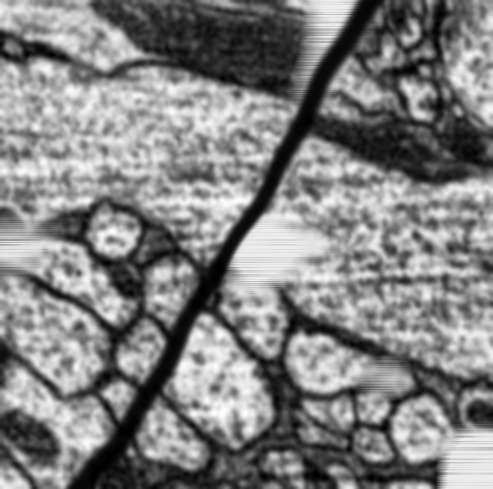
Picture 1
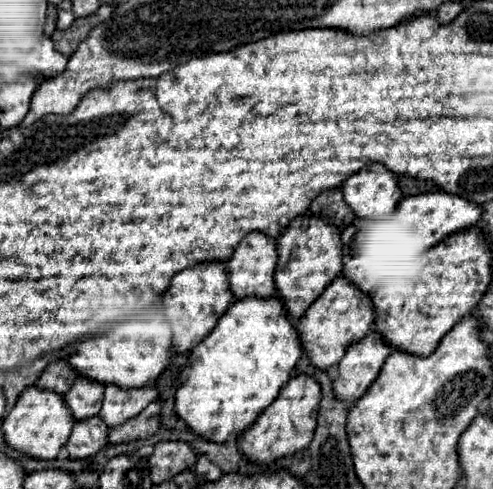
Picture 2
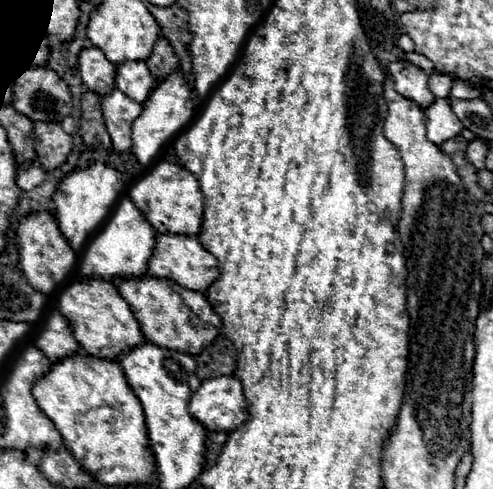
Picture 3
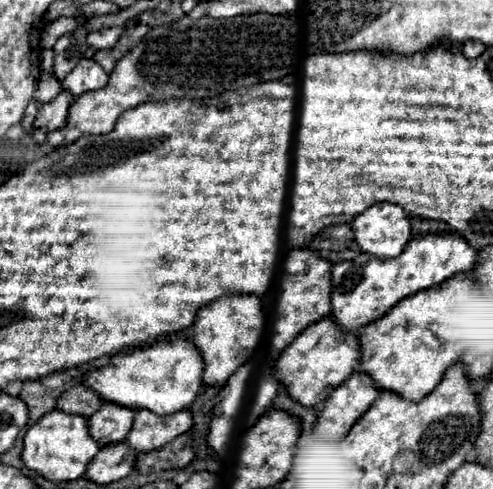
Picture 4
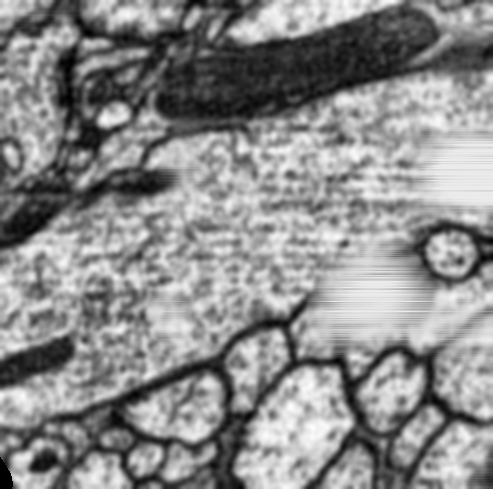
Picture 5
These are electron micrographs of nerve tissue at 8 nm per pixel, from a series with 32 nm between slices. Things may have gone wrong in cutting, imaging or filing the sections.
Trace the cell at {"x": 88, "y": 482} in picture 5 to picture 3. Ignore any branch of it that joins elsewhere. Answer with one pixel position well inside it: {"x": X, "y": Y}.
{"x": 122, "y": 29}

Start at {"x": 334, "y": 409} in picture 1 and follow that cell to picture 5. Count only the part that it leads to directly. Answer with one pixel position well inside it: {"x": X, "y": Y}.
{"x": 182, "y": 462}

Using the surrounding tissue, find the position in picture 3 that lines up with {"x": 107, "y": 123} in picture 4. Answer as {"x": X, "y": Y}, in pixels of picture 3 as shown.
{"x": 391, "y": 130}

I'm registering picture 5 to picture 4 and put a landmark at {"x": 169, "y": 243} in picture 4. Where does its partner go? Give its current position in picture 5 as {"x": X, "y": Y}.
{"x": 202, "y": 273}

